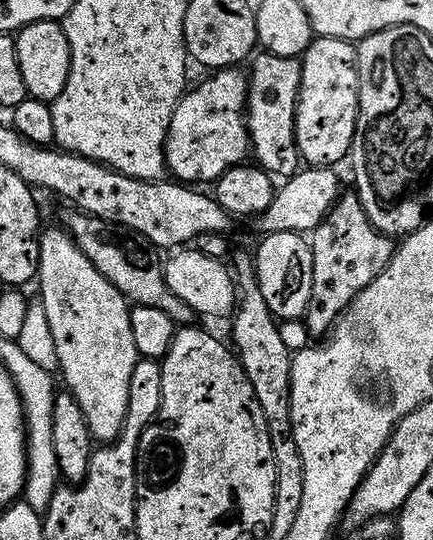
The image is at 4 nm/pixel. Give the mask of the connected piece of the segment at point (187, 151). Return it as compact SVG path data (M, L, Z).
M214 69L210 78L203 79L194 90L193 87L186 89L175 104L165 137L165 165L176 181L182 184L212 183L227 168L246 161L251 150L244 116L247 78L237 70Z

